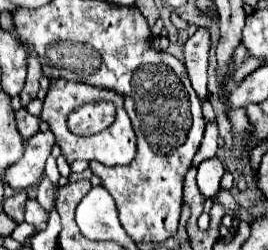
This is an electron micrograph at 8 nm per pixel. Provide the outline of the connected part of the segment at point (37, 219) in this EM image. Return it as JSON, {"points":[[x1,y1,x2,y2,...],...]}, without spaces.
{"points":[[28,200,24,222,36,226,38,230,46,230,46,226,48,226,48,212,44,208,40,208,40,204,36,200]]}

